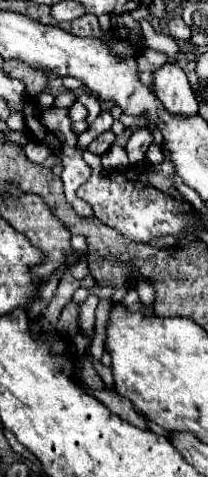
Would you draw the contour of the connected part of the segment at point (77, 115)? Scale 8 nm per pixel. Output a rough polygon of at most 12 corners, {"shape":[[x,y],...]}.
{"shape":[[78,100],[68,108],[72,122],[82,122],[88,114]]}

